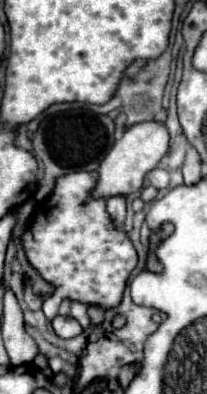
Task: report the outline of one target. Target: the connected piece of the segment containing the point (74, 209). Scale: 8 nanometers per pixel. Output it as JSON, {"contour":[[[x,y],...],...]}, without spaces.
{"contour":[[[75,171],[75,173],[67,173],[67,177],[59,177],[51,197],[43,201],[45,205],[37,209],[31,227],[23,233],[23,247],[29,263],[39,271],[39,275],[45,281],[49,281],[55,287],[55,293],[43,301],[43,313],[49,321],[57,315],[59,303],[63,299],[79,301],[87,305],[99,305],[101,309],[117,307],[121,303],[125,283],[133,267],[137,265],[137,253],[127,233],[115,231],[107,215],[105,201],[91,201],[91,205],[83,205],[83,197],[87,197],[87,189],[91,189],[91,185],[95,185],[95,173],[91,171]]]}

